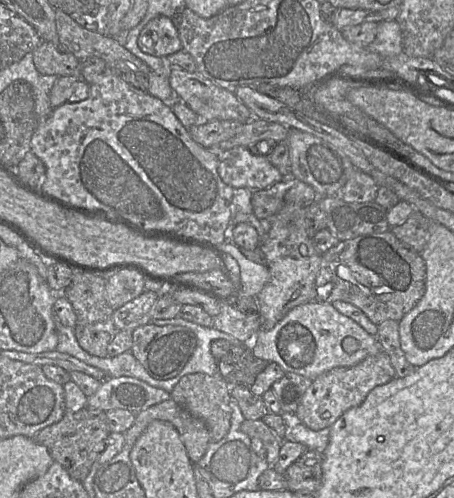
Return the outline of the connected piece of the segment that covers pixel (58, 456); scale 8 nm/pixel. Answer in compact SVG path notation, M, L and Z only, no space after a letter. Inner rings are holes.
M85 407L80 411L66 412L61 421L39 431L33 440L45 446L53 461L61 464L72 478L82 482L87 477L93 463L96 461L101 443L104 442L109 434L110 431L108 428L106 412L100 409Z

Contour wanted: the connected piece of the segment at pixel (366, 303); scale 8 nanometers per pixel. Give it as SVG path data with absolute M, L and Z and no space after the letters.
M390 229L339 241L321 255L314 285L314 301L343 301L359 308L377 326L386 320L399 322L425 292L426 267L421 253L403 244Z

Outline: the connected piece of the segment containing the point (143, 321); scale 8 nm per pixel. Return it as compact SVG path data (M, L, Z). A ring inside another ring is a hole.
M144 291L132 301L114 310L110 328L112 331L131 330L151 323L151 309L159 298L157 292Z

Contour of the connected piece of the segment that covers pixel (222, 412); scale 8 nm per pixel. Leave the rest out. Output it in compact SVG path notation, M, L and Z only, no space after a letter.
M195 373L184 376L171 392L171 398L193 417L204 421L210 434L210 442L222 440L231 426L230 386L223 380Z

